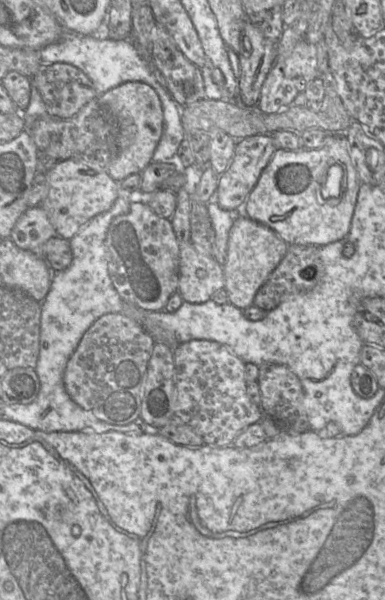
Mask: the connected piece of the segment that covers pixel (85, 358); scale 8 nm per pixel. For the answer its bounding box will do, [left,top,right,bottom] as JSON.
[64,313,155,425]

